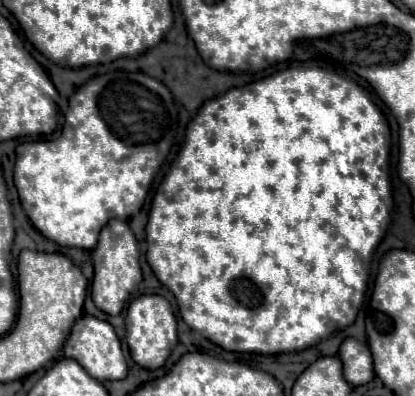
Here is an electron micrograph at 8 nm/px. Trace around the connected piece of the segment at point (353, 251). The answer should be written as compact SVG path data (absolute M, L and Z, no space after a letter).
M291 67L243 87L229 89L227 93L209 99L197 117L187 127L187 139L171 165L171 171L159 185L147 233L147 263L157 279L175 295L183 321L199 331L205 339L217 343L227 351L245 353L291 353L317 345L321 339L349 327L363 303L371 263L391 223L394 201L389 185L387 157L389 125L379 107L367 93L351 79L329 69L319 67Z

